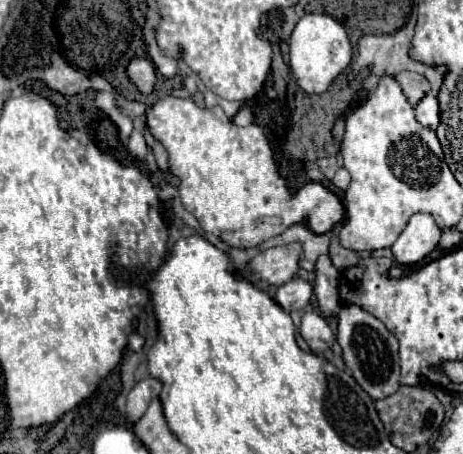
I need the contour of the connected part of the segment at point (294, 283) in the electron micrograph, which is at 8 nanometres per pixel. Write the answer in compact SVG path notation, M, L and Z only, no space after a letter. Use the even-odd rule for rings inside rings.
M295 277L295 279L291 279L289 283L277 287L273 299L275 299L287 313L291 313L291 311L303 309L303 307L309 303L311 293L313 293L311 283Z

